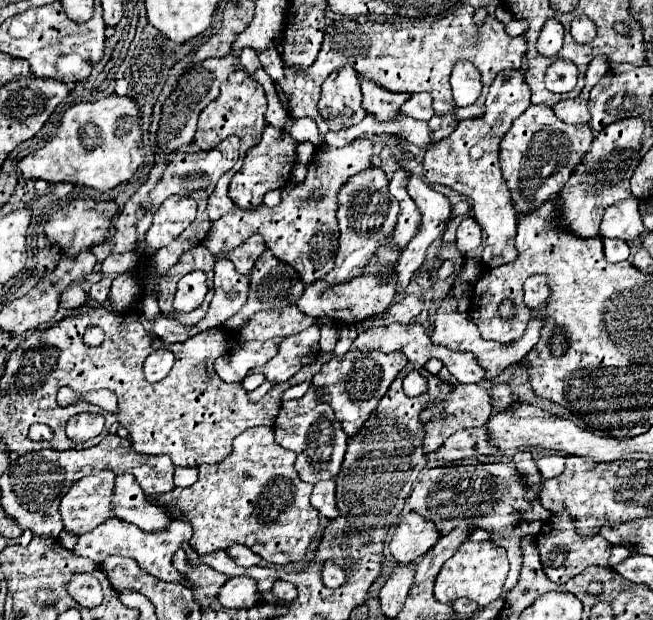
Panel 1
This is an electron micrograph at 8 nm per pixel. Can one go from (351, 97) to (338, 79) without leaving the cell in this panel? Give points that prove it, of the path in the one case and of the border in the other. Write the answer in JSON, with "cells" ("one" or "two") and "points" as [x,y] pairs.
{"cells":"one","points":[[345,89]]}

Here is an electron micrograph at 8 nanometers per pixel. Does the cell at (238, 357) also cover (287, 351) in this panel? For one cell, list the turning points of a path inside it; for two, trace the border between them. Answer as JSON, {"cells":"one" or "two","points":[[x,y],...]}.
{"cells":"two","points":[[254,370],[257,367],[263,366],[266,362],[268,362],[268,360],[271,360],[276,355],[281,339]]}

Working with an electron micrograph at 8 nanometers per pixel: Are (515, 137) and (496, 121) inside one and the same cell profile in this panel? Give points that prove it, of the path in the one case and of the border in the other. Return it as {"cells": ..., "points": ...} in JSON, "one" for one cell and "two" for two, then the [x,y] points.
{"cells":"two","points":[[503,175],[499,161],[499,147],[502,138],[512,127],[512,122],[520,114],[523,114],[524,110],[531,103]]}

